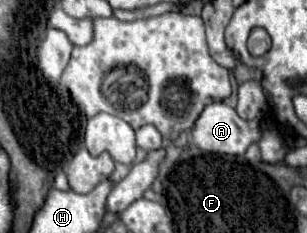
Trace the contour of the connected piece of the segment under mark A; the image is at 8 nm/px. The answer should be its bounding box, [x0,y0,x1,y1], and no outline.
[189,103,263,155]

